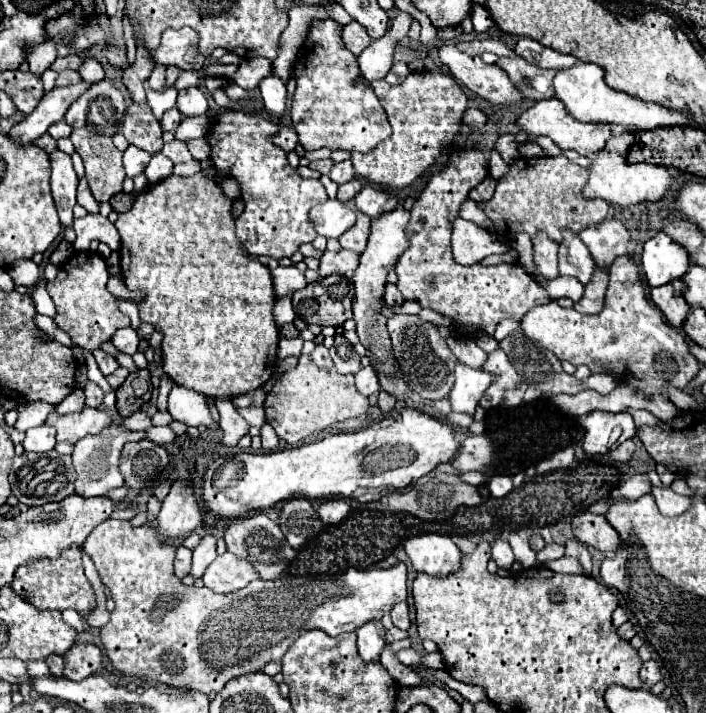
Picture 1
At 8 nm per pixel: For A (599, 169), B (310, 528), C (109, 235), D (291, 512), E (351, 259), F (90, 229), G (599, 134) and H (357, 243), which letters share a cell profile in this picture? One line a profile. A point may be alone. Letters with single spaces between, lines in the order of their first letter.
A
B D
C F
E
G
H

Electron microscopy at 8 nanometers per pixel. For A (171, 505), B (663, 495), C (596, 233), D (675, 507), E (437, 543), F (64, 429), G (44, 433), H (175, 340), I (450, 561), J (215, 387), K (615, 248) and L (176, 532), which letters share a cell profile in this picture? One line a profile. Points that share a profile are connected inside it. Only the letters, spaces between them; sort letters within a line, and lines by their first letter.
A L
B D
C K
E I
F
G
H J

